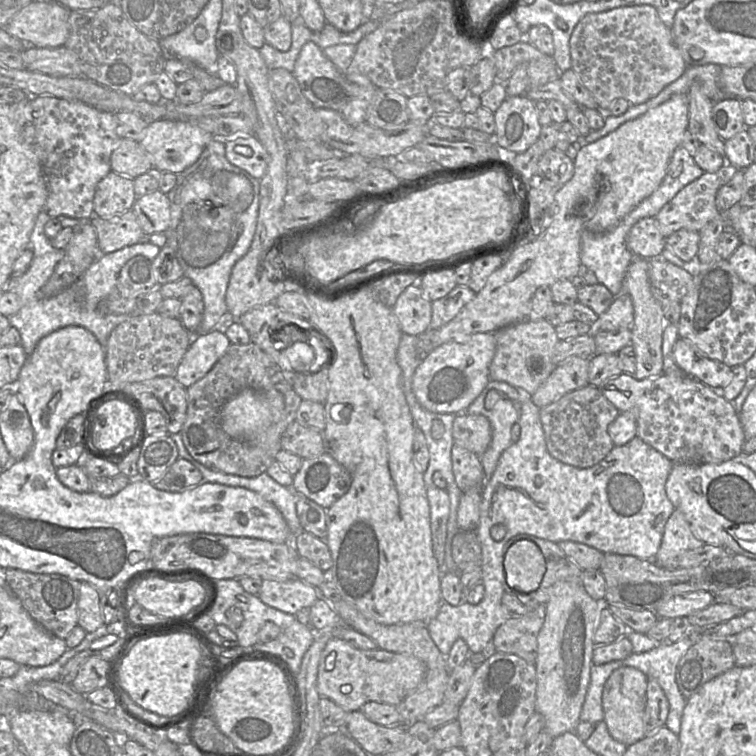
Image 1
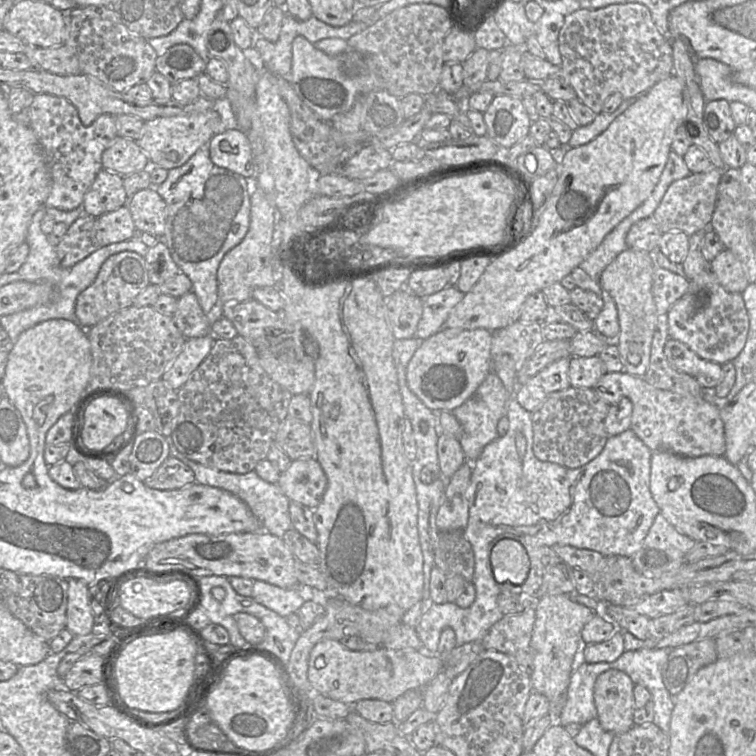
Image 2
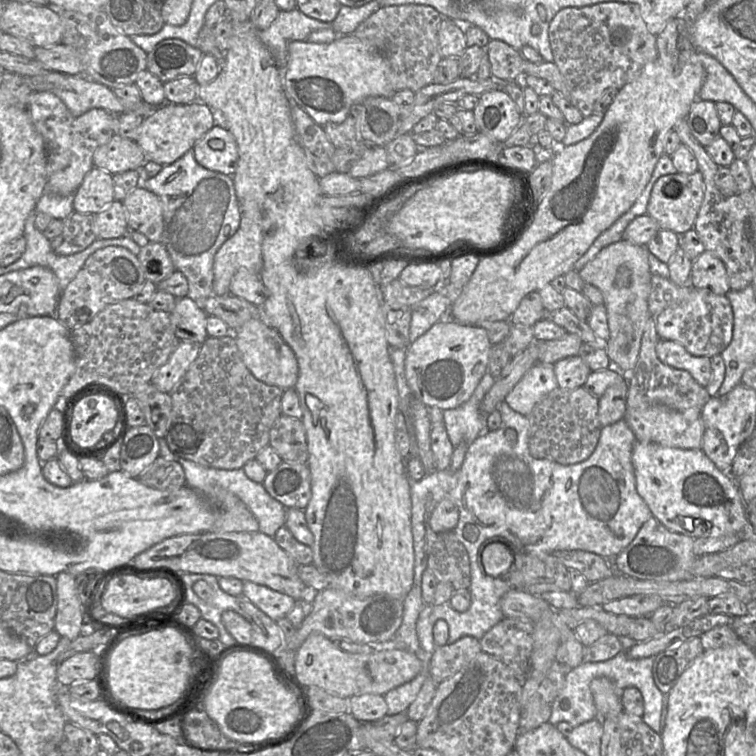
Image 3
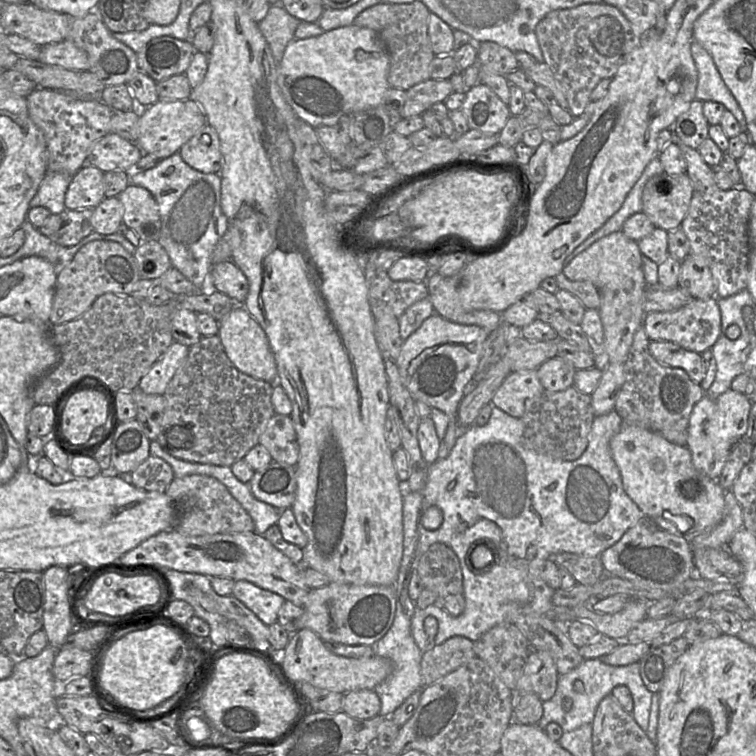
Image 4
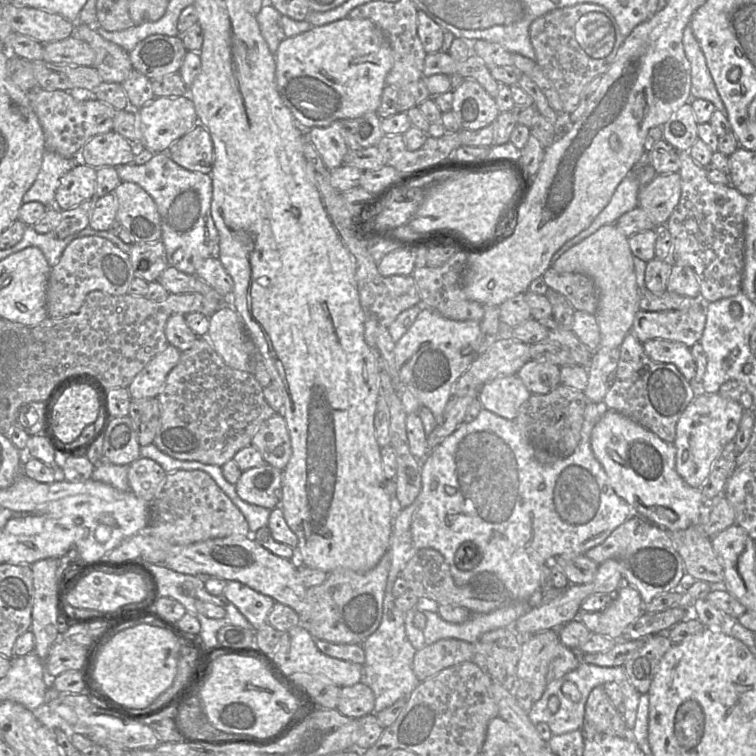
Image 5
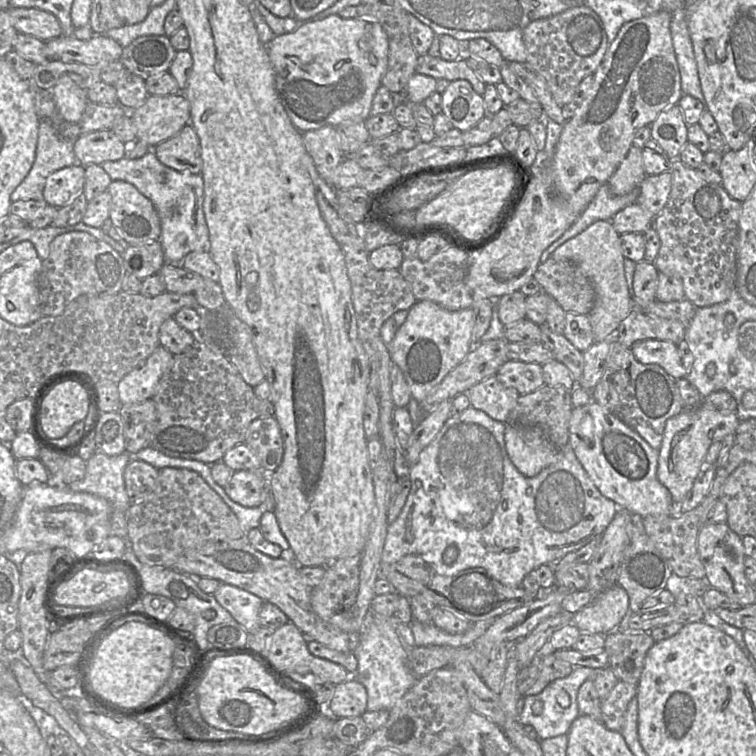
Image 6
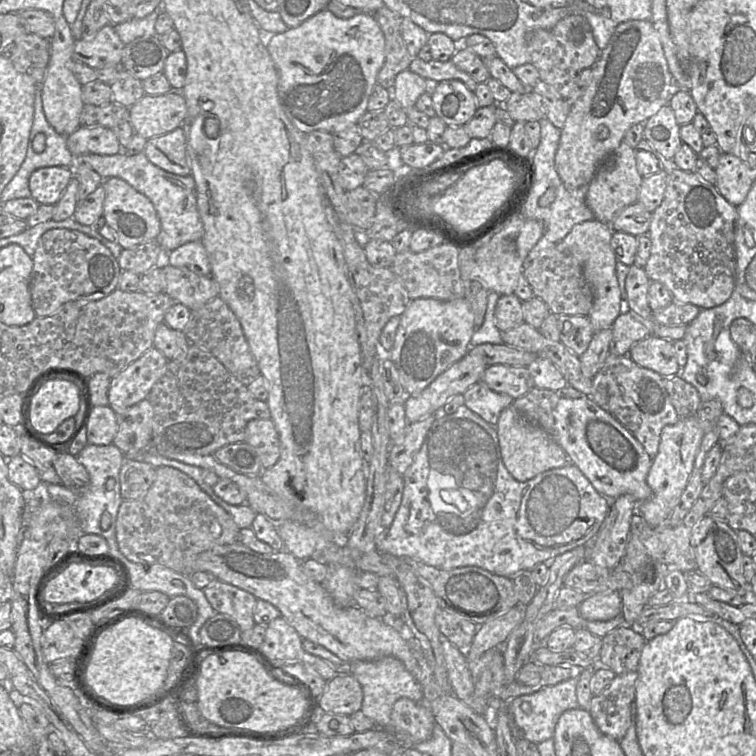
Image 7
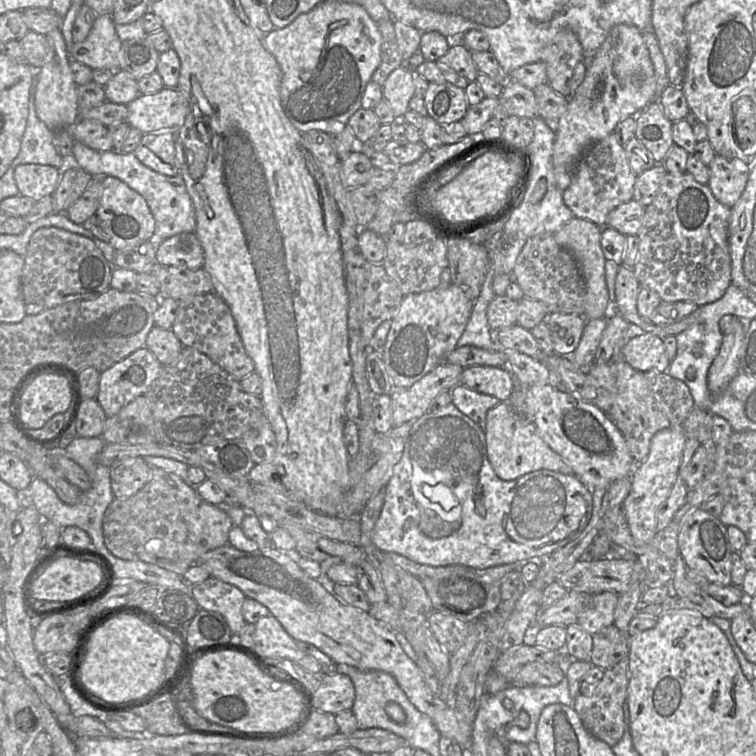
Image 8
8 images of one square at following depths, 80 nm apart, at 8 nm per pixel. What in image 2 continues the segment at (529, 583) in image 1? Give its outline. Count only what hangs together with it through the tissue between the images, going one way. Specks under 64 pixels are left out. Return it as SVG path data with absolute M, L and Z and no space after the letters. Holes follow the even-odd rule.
M516 540L497 541L490 552L490 563L494 577L500 584L522 584L530 569L527 550Z

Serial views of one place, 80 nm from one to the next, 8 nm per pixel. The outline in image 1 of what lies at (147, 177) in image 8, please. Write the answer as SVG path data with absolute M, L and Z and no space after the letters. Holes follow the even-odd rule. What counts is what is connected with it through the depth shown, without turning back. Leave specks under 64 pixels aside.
M211 138L197 161L176 174L175 185L167 193L171 204L171 222L165 232L166 245L174 251L183 274L200 290L204 302L202 321L197 332L191 333L192 337L208 333L226 320L231 320L225 299L229 278L235 263L250 249L259 210L260 180L231 164L225 156L225 143Z

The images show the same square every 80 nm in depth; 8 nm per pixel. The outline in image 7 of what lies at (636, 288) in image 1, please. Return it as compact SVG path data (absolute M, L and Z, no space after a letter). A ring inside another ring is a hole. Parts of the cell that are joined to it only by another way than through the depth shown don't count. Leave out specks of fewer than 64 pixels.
M596 219L576 224L571 231L556 243L556 249L569 252L576 257L582 267L583 274L593 291L593 305L587 315L593 331L611 328L621 314L621 290L616 275L617 258L611 246L613 230L608 223Z

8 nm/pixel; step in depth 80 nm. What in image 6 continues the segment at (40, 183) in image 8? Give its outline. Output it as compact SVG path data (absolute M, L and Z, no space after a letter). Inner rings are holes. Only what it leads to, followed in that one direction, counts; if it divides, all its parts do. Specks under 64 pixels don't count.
M81 164L57 170L46 179L43 200L56 208L65 206L81 193L84 182L85 168Z

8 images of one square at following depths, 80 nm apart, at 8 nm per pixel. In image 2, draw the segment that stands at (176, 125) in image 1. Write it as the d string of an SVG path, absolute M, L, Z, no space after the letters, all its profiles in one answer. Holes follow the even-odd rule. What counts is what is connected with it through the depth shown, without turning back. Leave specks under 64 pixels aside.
M209 110L184 116L159 117L144 121L140 137L136 142L146 153L152 166L170 170L185 164L201 146L210 140L213 134L222 133L225 130L218 113Z

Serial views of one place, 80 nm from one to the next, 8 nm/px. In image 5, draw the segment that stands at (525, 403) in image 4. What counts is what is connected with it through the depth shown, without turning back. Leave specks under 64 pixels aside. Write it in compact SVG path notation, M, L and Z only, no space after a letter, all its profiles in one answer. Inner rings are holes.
M517 375L496 378L478 389L482 408L507 420L514 420L532 393Z

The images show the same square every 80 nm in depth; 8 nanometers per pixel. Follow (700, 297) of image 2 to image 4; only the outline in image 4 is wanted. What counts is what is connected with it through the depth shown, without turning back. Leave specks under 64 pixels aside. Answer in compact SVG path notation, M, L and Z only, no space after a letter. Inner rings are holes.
M718 298L694 299L676 310L647 313L642 327L651 341L670 341L686 350L701 354L710 350L722 334Z

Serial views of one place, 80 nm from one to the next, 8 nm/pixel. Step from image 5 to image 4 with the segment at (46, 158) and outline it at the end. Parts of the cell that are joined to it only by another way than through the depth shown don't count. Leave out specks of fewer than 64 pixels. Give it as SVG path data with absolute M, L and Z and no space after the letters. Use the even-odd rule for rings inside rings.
M47 170L30 206L42 206L52 214L61 215L66 210L64 200L70 181L71 176L68 174Z

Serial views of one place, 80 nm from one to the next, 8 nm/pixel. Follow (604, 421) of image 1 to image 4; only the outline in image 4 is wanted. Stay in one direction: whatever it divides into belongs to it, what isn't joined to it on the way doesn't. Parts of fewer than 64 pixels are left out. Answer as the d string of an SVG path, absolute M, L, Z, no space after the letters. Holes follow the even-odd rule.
M574 387L552 393L544 392L521 417L524 423L524 447L562 461L578 459L587 448L595 418L591 402L590 394L582 393Z

